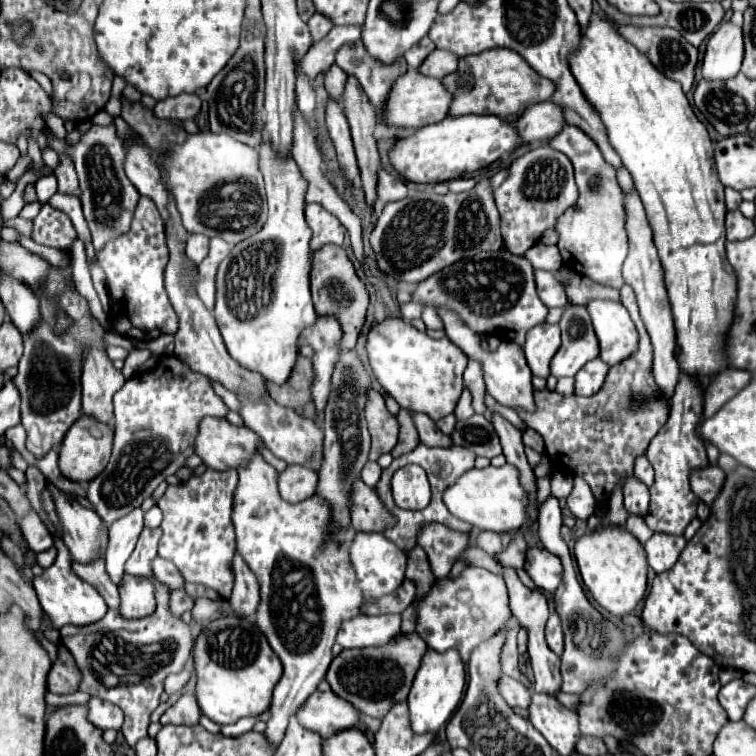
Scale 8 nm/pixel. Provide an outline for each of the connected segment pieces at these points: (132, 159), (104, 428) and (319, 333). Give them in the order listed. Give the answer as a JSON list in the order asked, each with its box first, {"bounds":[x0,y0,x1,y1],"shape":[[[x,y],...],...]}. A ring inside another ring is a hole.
[{"bounds":[126,145,170,225],"shape":[[[132,145],[126,149],[126,175],[132,181],[132,185],[138,189],[140,195],[150,197],[160,215],[164,225],[170,221],[170,213],[168,213],[168,191],[160,181],[160,173],[152,161],[152,155],[148,153],[146,147],[140,145]]]},{"bounds":[60,413,114,481],"shape":[[[82,413],[80,419],[68,429],[62,447],[60,447],[60,471],[72,481],[90,481],[94,479],[110,461],[112,441],[114,441],[114,427],[110,423],[100,423],[94,417]]]},{"bounds":[300,315,342,417],"shape":[[[318,315],[316,323],[306,327],[300,335],[304,343],[308,343],[314,351],[312,355],[312,369],[314,369],[314,379],[312,379],[312,401],[314,401],[314,411],[316,417],[322,417],[326,401],[330,397],[332,389],[332,373],[334,365],[340,357],[340,341],[342,341],[342,329],[338,319],[332,315]]]}]

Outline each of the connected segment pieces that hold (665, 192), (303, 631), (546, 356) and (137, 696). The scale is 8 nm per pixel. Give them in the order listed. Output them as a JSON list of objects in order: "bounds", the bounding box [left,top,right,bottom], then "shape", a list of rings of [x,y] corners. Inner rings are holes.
[{"bounds":[568,13,736,385],"shape":[[[604,13],[590,15],[588,25],[582,29],[578,47],[568,55],[568,65],[584,97],[600,115],[608,131],[610,145],[620,155],[624,167],[634,179],[636,191],[642,199],[654,233],[654,245],[664,267],[664,281],[676,327],[678,365],[682,371],[696,375],[704,385],[710,373],[718,373],[728,367],[722,349],[736,301],[736,275],[724,255],[724,185],[716,175],[708,129],[694,115],[682,87],[658,71],[654,65],[650,65],[650,59],[620,35],[616,23],[610,21]]]},{"bounds":[232,453,364,747],"shape":[[[260,453],[250,455],[246,467],[238,467],[238,475],[240,483],[234,493],[232,513],[236,553],[260,583],[262,599],[256,611],[256,623],[284,667],[282,679],[274,689],[270,719],[264,731],[268,743],[278,747],[290,717],[324,679],[340,623],[360,615],[364,597],[348,561],[348,547],[356,531],[348,527],[346,533],[340,531],[328,539],[330,509],[326,503],[316,495],[296,505],[286,503],[278,495],[278,471]],[[322,545],[326,547],[324,551],[320,551]]]},{"bounds":[524,323,560,377],"shape":[[[540,323],[530,329],[524,343],[524,355],[534,375],[548,377],[550,375],[550,359],[560,347],[560,329],[558,325]]]},{"bounds":[60,581,192,748],"shape":[[[156,581],[154,585],[158,597],[154,615],[130,621],[118,613],[106,613],[92,625],[76,627],[76,631],[66,627],[66,633],[60,635],[82,673],[78,689],[110,701],[124,711],[120,732],[131,748],[135,748],[140,739],[148,737],[150,713],[158,707],[158,699],[164,693],[164,679],[170,673],[180,673],[184,669],[192,649],[192,629],[168,611],[170,589]]]}]

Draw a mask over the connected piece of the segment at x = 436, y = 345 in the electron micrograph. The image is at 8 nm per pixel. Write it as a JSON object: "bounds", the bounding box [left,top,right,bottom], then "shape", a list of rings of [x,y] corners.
{"bounds":[366,317,468,421],"shape":[[[386,317],[384,321],[370,327],[366,339],[366,353],[374,377],[378,379],[382,389],[398,401],[402,409],[426,413],[434,421],[454,411],[456,401],[464,389],[462,373],[468,359],[462,349],[458,349],[448,337],[432,339],[404,319]]]}

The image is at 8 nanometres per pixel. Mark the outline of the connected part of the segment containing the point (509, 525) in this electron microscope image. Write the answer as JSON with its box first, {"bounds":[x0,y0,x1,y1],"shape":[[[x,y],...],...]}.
{"bounds":[444,463,528,533],"shape":[[[508,463],[502,467],[488,465],[484,469],[470,469],[444,491],[444,505],[454,517],[470,523],[478,531],[494,533],[514,533],[520,529],[528,521],[526,501],[526,491],[518,481],[518,469]]]}

